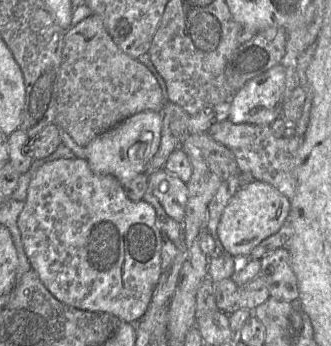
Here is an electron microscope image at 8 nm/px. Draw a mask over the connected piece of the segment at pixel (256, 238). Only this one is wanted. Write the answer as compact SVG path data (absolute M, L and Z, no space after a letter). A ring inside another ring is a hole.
M254 180L239 187L223 210L217 227L217 237L223 251L237 257L249 257L263 240L275 234L288 220L290 200L271 184Z

